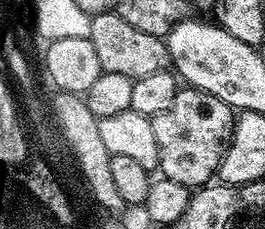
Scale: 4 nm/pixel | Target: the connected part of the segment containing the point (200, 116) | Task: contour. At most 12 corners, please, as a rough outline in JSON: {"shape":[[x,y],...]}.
{"shape":[[181,87],[151,117],[162,176],[189,190],[219,173],[237,113]]}

